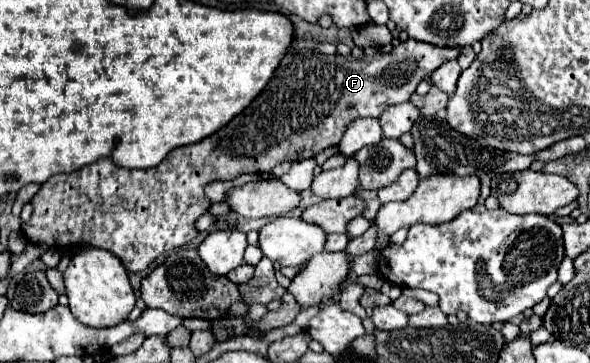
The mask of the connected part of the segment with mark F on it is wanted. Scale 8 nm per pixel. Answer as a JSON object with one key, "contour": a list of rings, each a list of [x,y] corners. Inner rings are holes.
{"contour":[[[415,39],[395,45],[389,53],[375,53],[363,59],[353,59],[351,55],[343,57],[339,53],[323,55],[317,47],[289,47],[269,85],[251,101],[249,107],[203,141],[177,147],[157,167],[123,169],[111,159],[99,159],[77,173],[63,173],[45,181],[39,193],[31,199],[33,217],[21,225],[23,235],[29,243],[45,247],[101,247],[117,255],[131,273],[145,271],[161,253],[191,243],[199,235],[195,223],[211,207],[211,201],[205,195],[205,187],[211,181],[233,181],[243,173],[271,173],[271,169],[281,161],[303,161],[315,157],[327,147],[337,147],[351,121],[379,117],[379,113],[389,105],[409,101],[421,79],[427,79],[443,63],[457,57],[459,49],[437,49],[437,45],[425,45]]]}

